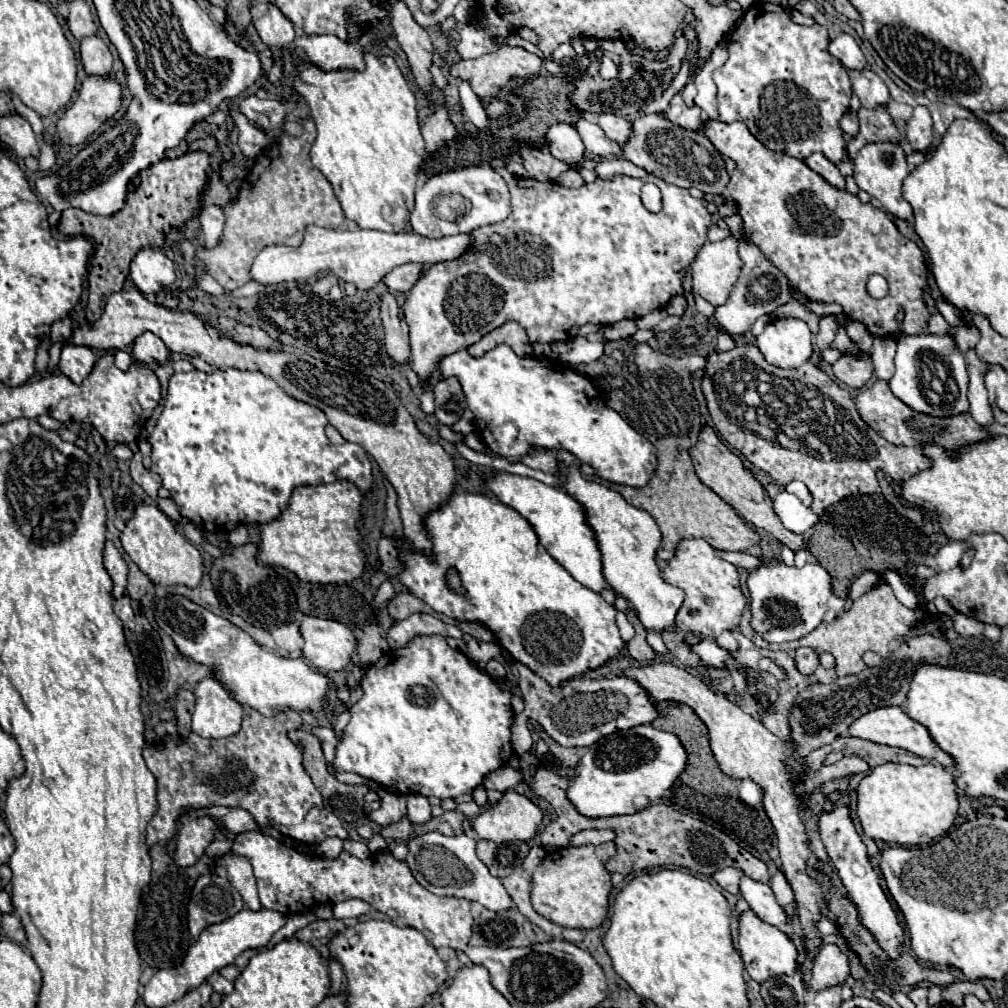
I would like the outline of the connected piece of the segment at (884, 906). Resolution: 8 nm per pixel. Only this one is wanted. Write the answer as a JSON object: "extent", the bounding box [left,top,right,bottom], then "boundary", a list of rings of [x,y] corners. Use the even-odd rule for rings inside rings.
{"extent":[818,794,902,958],"boundary":[[[832,794],[830,798],[838,802],[838,808],[834,812],[824,812],[820,816],[820,822],[818,822],[824,846],[828,850],[828,858],[836,866],[838,876],[840,876],[846,892],[848,892],[848,898],[858,906],[860,922],[874,934],[876,942],[884,948],[884,952],[890,958],[896,958],[898,956],[898,946],[902,942],[902,926],[898,924],[896,914],[894,914],[884,890],[880,888],[880,878],[874,872],[872,864],[868,862],[866,846],[862,844],[850,816],[848,816],[848,796],[846,794]]]}

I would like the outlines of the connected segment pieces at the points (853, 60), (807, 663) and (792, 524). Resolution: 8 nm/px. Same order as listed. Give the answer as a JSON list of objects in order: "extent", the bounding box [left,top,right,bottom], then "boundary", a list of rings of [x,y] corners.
[{"extent":[828,34,866,70],"boundary":[[[838,34],[834,40],[828,40],[828,52],[830,52],[830,56],[838,58],[844,68],[858,68],[860,70],[866,66],[860,46],[848,34]]]},{"extent":[794,648,818,676],"boundary":[[[798,648],[794,652],[794,662],[796,662],[796,668],[800,674],[812,676],[818,666],[818,654],[812,648]]]},{"extent":[772,492,818,534],"boundary":[[[780,492],[776,498],[772,498],[772,508],[784,528],[794,534],[804,534],[818,522],[818,516],[788,492]]]}]

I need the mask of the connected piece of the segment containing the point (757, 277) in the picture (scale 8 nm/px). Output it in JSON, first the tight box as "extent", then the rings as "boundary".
{"extent":[714,240,790,336],"boundary":[[[740,240],[738,244],[738,252],[740,258],[744,262],[742,272],[738,282],[734,284],[726,304],[716,306],[714,310],[714,318],[716,322],[722,326],[722,330],[726,330],[730,336],[738,336],[738,334],[746,334],[748,328],[764,314],[774,314],[776,308],[780,308],[782,304],[786,304],[790,300],[790,286],[786,282],[786,278],[764,258],[764,254],[760,252],[760,248],[756,244],[752,244],[750,240]]]}

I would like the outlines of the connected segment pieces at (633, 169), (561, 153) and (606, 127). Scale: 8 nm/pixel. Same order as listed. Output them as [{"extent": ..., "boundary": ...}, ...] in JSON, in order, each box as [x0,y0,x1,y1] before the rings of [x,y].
[{"extent":[596,158,648,178],"boundary":[[[606,158],[600,164],[596,164],[596,174],[600,178],[612,178],[616,174],[624,174],[624,176],[632,176],[632,178],[646,178],[648,172],[622,158]]]},{"extent":[546,122,584,164],"boundary":[[[564,122],[552,124],[546,132],[546,144],[556,158],[574,164],[582,162],[584,144],[572,124],[564,124]]]},{"extent":[598,114,630,144],"boundary":[[[600,114],[598,116],[598,126],[606,132],[606,136],[618,144],[626,142],[630,136],[630,124],[614,114]]]}]

